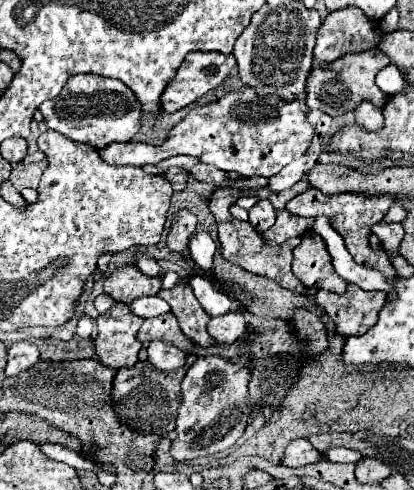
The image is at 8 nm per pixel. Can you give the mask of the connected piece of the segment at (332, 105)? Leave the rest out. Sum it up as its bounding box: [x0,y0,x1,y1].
[306,47,390,117]

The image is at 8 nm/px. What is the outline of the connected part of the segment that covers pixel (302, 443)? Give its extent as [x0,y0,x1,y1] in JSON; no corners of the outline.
[280,439,322,467]

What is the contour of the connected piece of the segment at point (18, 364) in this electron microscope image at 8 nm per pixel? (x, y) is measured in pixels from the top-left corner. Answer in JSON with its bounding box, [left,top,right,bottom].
[6,341,40,375]

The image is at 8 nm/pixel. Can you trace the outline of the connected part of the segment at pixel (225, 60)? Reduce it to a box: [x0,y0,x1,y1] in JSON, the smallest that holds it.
[160,51,236,113]

